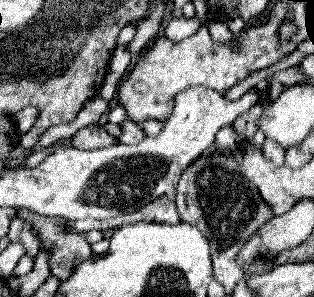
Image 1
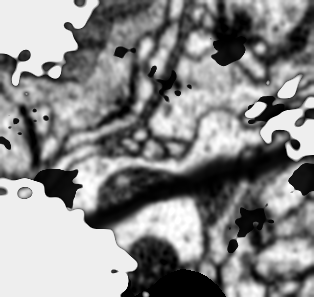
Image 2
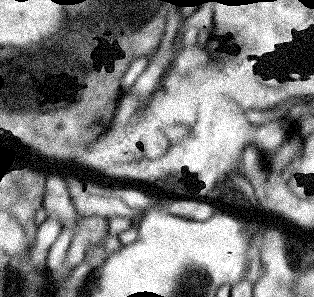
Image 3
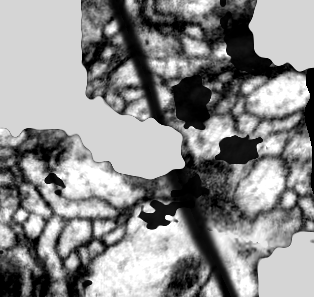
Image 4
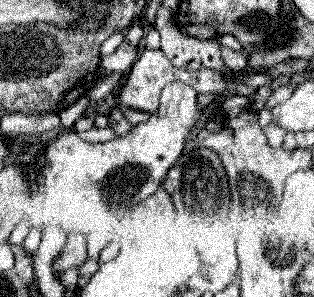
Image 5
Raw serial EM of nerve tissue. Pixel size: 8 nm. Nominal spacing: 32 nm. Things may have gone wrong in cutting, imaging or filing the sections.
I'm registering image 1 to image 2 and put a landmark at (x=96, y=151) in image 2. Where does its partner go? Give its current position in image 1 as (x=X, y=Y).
(x=78, y=144)

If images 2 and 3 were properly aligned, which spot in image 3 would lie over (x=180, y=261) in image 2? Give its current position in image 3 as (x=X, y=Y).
(x=216, y=281)

